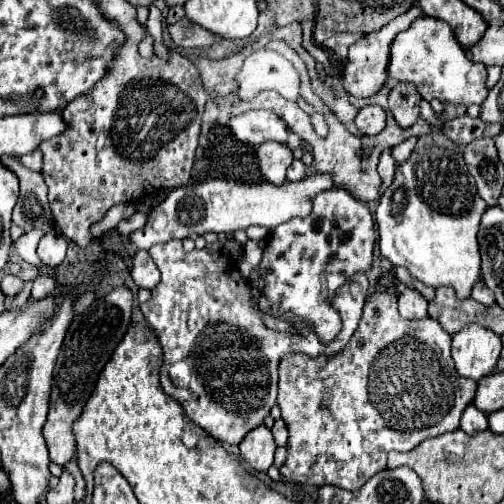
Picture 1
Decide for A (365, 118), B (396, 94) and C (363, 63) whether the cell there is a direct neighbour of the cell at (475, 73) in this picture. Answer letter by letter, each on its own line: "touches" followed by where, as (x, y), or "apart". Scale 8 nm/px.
A: apart
B: touches (412, 84)
C: touches (391, 44)

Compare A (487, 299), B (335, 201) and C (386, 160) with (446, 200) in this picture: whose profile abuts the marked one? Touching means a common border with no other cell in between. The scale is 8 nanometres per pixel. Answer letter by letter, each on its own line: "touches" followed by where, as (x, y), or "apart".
A: touches (475, 287)
B: touches (376, 226)
C: touches (392, 180)

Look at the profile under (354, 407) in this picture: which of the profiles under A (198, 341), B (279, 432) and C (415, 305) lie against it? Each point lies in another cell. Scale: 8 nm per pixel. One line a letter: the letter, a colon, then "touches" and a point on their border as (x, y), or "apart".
A: touches (281, 360)
B: touches (287, 429)
C: touches (403, 316)

